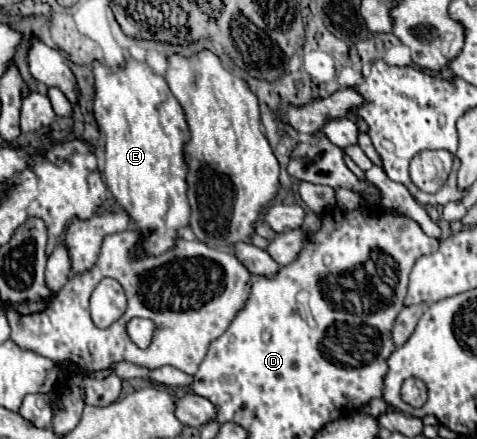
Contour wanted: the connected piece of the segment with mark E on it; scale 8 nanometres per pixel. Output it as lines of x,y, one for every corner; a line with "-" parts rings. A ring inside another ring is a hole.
125,57
117,67
109,67
103,61
93,61
95,75
95,119
99,131
105,135
105,177
107,187
119,205
131,215
133,223
141,231
153,231
145,239
145,251
159,255
169,247
175,247
177,229
189,223
189,203
187,203
187,167
183,161
183,145
189,139
189,129
185,121
183,107
177,103
175,95
169,91
165,77
157,75
147,61
137,61
135,57

